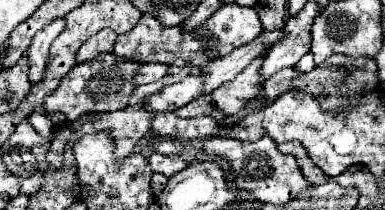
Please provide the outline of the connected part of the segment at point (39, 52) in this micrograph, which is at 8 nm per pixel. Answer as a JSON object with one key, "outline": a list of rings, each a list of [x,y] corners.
{"outline":[[[56,19],[52,23],[48,23],[42,31],[36,33],[36,37],[32,39],[32,45],[28,47],[28,59],[30,59],[30,83],[38,85],[44,79],[44,69],[48,63],[48,51],[50,51],[50,43],[62,33],[64,29],[64,19]]]}

